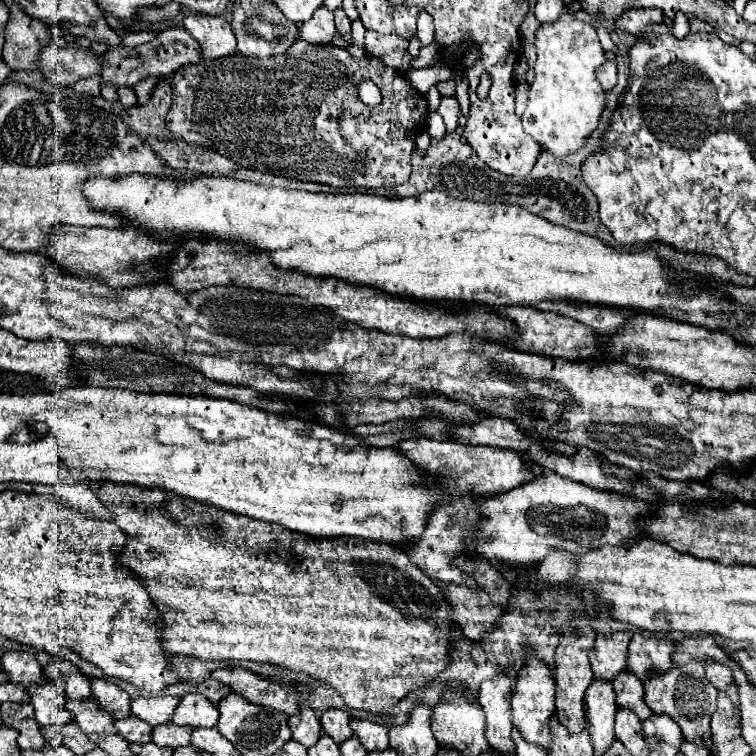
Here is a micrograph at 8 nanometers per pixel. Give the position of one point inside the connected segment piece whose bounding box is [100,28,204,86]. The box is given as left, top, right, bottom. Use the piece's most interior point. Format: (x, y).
(173, 48)

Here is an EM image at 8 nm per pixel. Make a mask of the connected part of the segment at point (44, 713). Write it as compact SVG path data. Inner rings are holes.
M54 680L42 686L26 688L30 694L30 704L36 710L36 722L40 726L54 726L54 724L66 724L72 720L72 714L64 708L66 696L62 688L62 680Z

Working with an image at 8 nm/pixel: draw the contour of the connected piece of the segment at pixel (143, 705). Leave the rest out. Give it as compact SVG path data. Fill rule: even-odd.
M150 696L150 698L134 698L132 714L150 726L158 726L172 720L172 712L176 710L178 698L174 696Z

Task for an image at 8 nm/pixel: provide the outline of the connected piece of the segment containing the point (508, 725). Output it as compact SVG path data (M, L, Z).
M504 676L482 682L478 690L478 704L482 706L486 716L486 740L496 752L502 754L514 752L514 744L510 738L510 732L514 728L510 696L512 686L510 680Z

